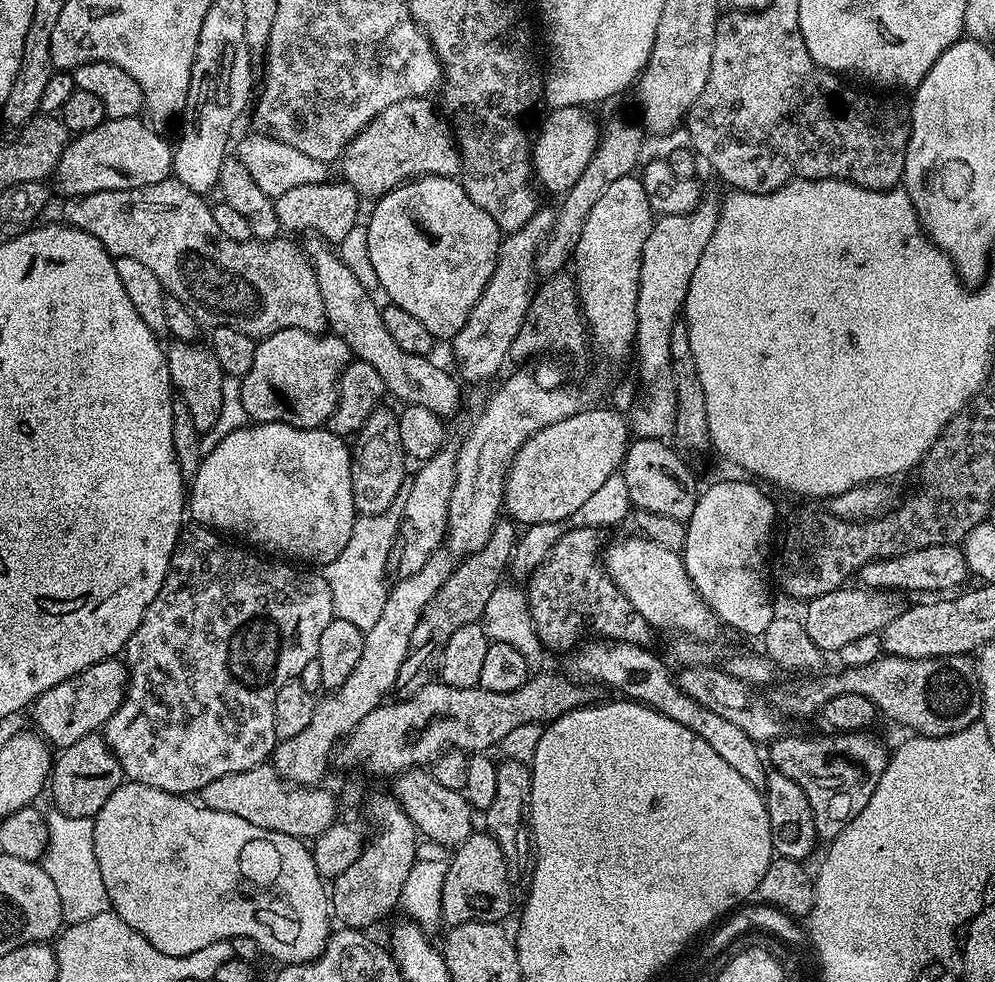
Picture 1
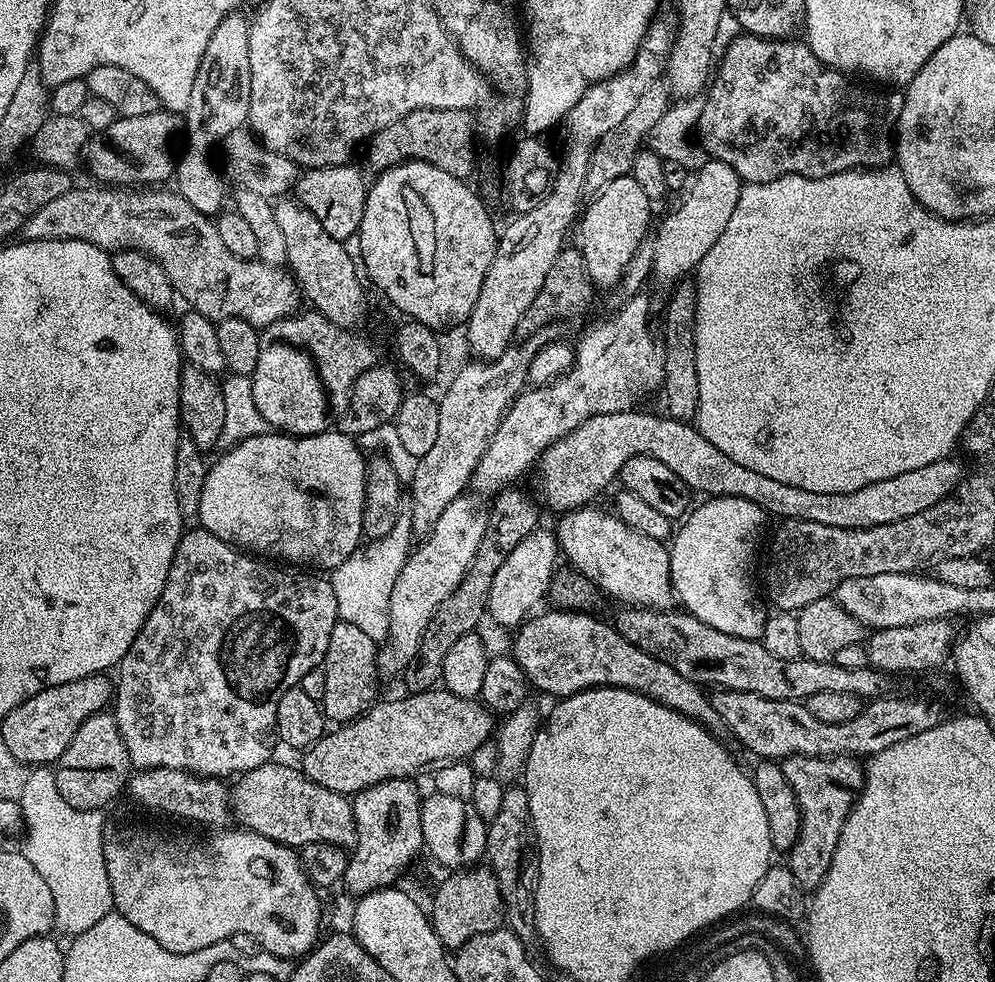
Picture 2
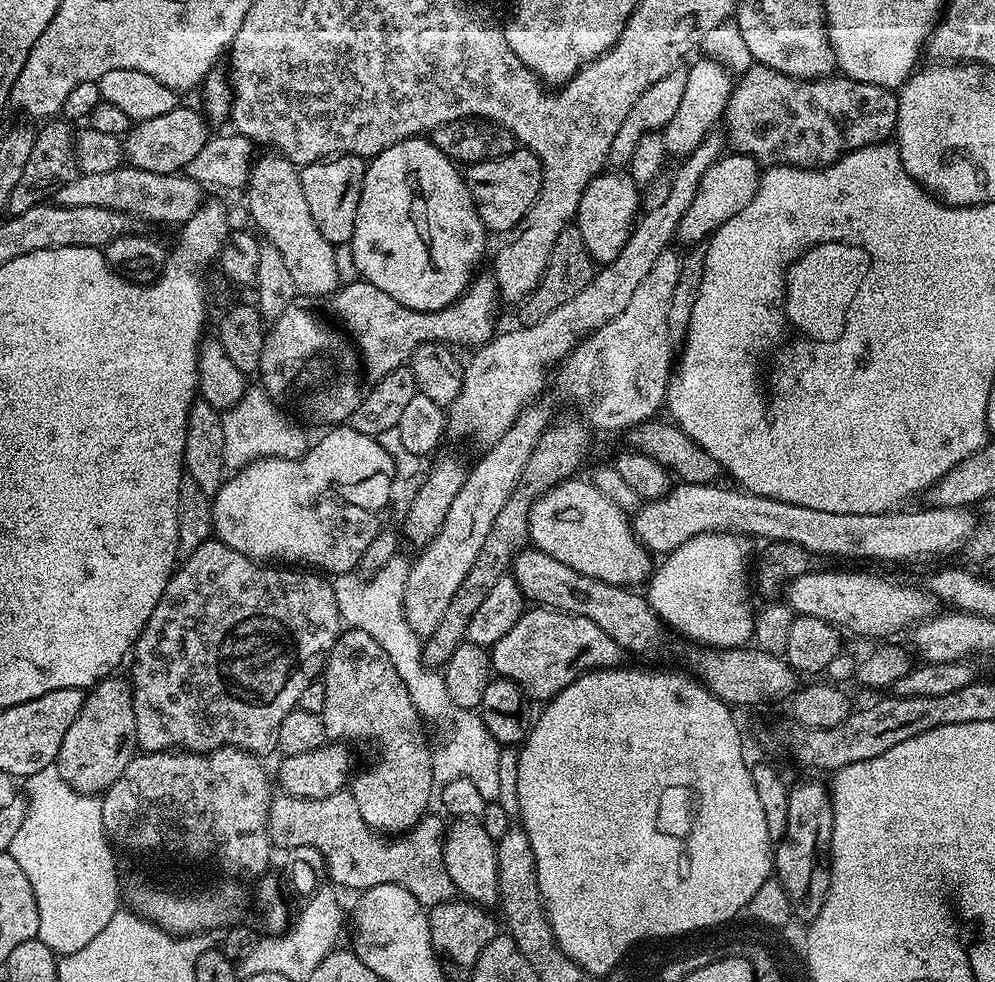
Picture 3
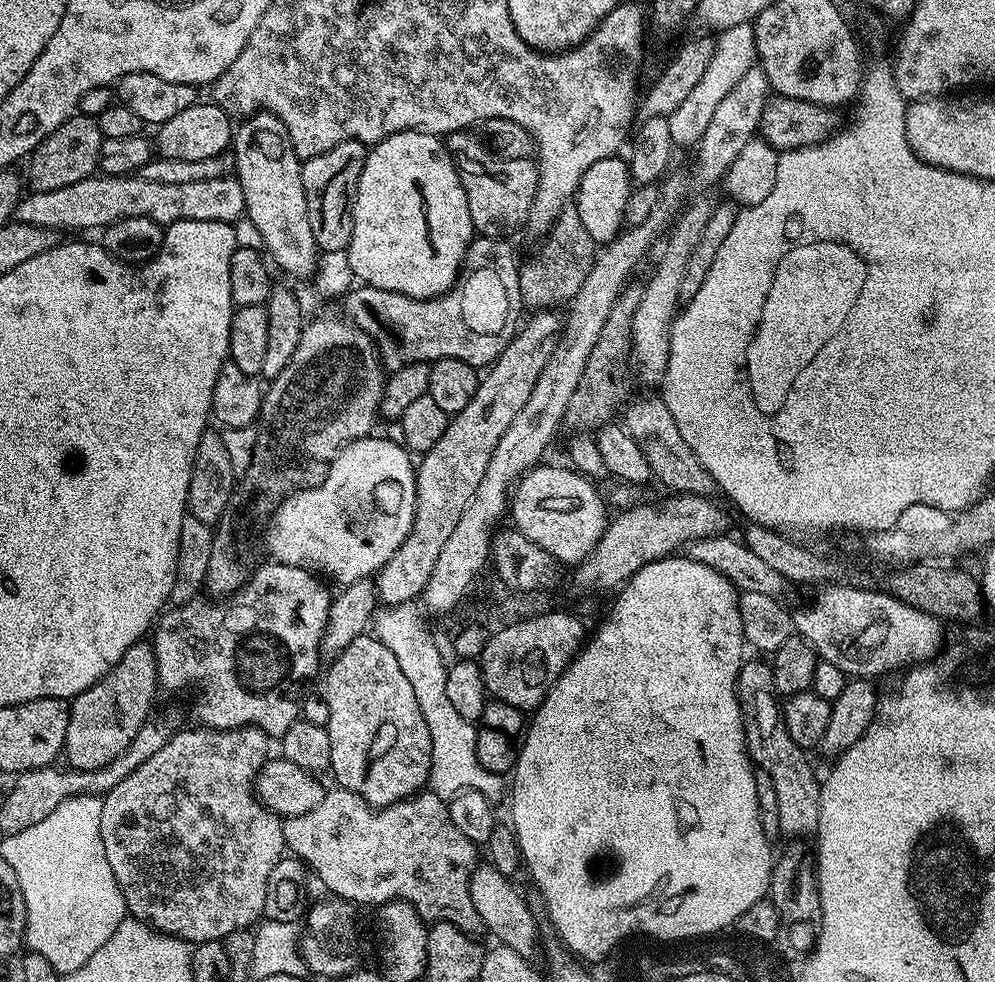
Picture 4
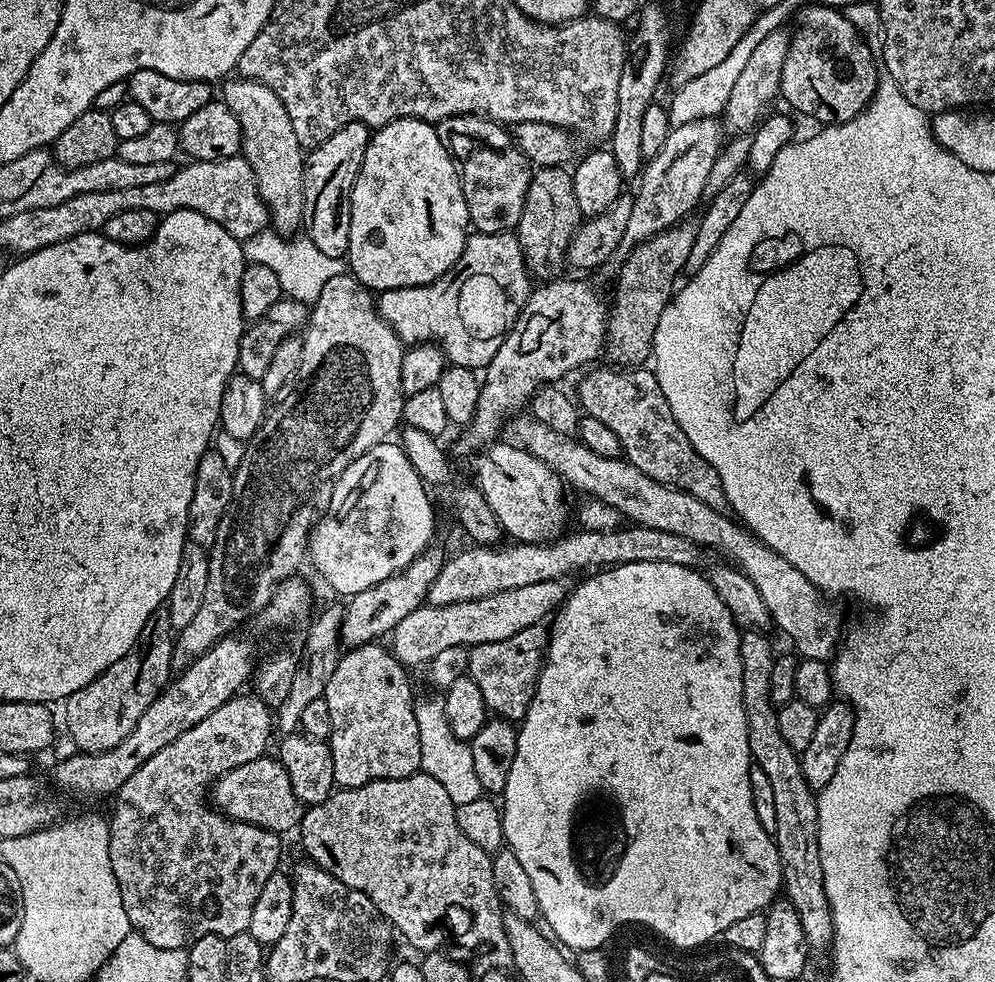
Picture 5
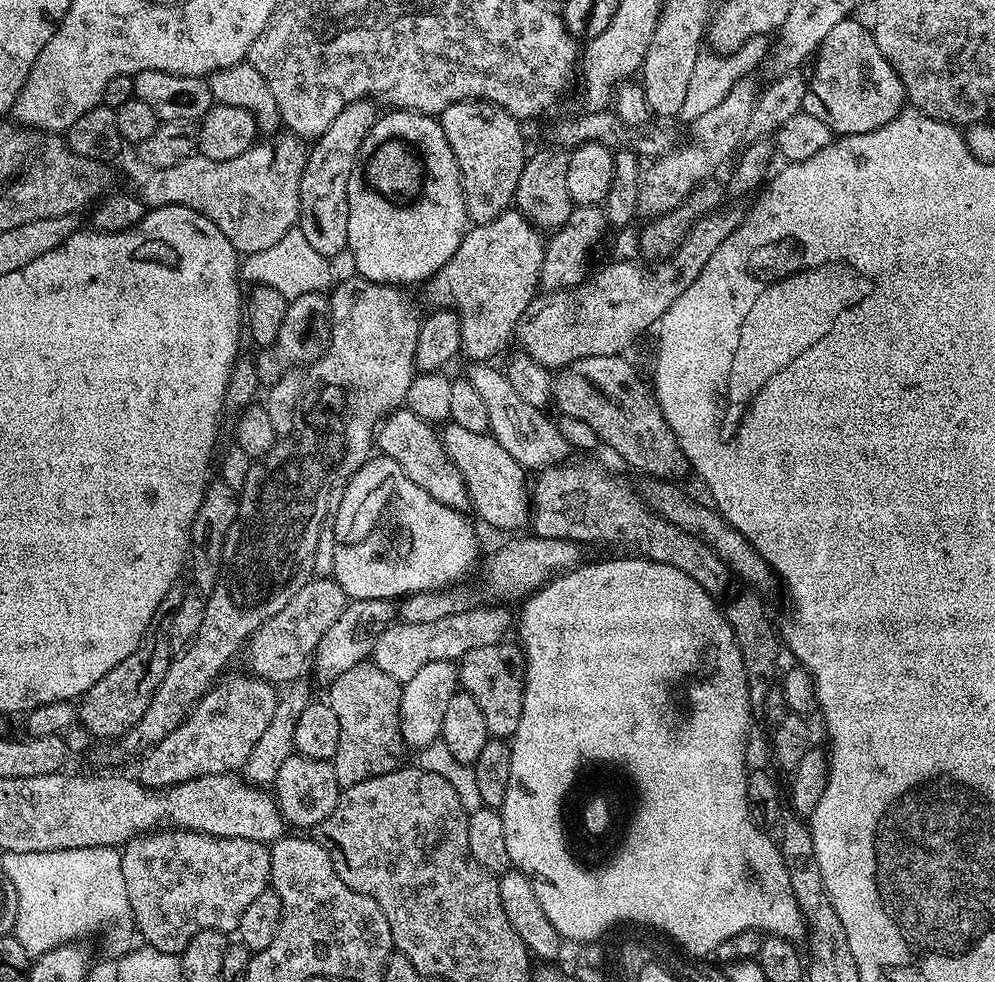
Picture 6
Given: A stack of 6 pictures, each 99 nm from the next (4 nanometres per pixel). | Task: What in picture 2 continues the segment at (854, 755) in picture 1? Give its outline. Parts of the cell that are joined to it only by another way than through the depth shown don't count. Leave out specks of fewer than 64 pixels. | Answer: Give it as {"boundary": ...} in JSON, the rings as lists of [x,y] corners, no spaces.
{"boundary":[[[786,756],[780,764],[786,782],[796,795],[800,807],[800,836],[792,851],[787,853],[786,866],[800,887],[815,890],[828,873],[842,826],[852,812],[857,795],[864,786],[865,769],[857,757],[846,756]]]}

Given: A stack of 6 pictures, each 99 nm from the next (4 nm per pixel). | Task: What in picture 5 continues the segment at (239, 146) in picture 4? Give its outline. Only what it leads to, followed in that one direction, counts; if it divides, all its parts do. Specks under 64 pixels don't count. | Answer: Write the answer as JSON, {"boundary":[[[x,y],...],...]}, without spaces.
{"boundary":[[[228,78],[223,81],[222,102],[238,118],[240,127],[240,151],[250,162],[258,186],[258,194],[268,207],[271,227],[281,234],[296,234],[304,223],[304,161],[305,149],[294,134],[294,122],[282,106],[282,98],[257,80]]]}

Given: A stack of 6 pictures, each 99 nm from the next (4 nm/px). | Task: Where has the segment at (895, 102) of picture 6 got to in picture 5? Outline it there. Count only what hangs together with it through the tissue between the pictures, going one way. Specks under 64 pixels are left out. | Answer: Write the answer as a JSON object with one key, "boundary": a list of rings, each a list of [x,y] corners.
{"boundary":[[[817,2],[811,6],[799,13],[800,29],[791,33],[780,96],[794,111],[817,120],[817,125],[845,124],[872,100],[878,83],[878,60],[843,11]]]}

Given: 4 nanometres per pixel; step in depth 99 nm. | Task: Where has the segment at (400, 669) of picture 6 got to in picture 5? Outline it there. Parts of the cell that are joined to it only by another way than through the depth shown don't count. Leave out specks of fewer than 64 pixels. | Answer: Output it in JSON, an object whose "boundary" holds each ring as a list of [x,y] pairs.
{"boundary":[[[567,579],[534,582],[534,586],[520,586],[518,590],[504,590],[474,602],[460,602],[454,606],[434,606],[425,603],[416,608],[390,633],[390,651],[401,664],[427,665],[442,650],[460,646],[471,650],[486,642],[502,642],[526,626],[544,624],[568,599],[570,584]]]}

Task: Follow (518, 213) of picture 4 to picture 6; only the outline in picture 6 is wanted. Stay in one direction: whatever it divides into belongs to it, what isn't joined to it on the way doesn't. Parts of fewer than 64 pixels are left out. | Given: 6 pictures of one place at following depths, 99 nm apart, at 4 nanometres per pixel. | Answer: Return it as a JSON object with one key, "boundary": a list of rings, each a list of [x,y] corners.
{"boundary":[[[460,100],[457,104],[446,106],[446,110],[439,113],[438,119],[446,134],[446,142],[450,142],[450,150],[454,150],[454,158],[460,167],[460,181],[464,187],[469,221],[473,225],[485,224],[509,211],[516,199],[518,178],[522,178],[526,159],[524,136],[520,133],[521,121],[489,100]]]}

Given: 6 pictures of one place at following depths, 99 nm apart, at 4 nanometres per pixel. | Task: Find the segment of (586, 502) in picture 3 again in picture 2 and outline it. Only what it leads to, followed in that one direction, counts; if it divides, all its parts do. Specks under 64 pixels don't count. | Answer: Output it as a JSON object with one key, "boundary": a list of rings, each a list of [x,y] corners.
{"boundary":[[[596,507],[574,508],[559,517],[560,525],[554,528],[559,551],[564,556],[570,556],[571,565],[583,572],[589,580],[598,581],[603,591],[605,588],[610,595],[624,600],[620,602],[641,608],[671,609],[674,589],[669,549],[661,541],[646,538],[646,534],[626,526],[626,522],[622,522],[611,511],[603,512]]]}

